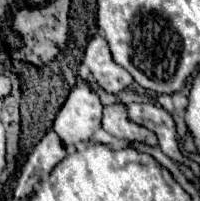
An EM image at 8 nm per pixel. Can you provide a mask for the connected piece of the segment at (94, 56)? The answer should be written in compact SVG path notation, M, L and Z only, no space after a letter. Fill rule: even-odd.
M97 34L89 42L83 64L87 64L89 70L93 72L97 86L101 86L103 90L107 90L111 94L117 94L133 84L133 76L125 68L119 68L119 64L115 64L115 60L111 60L109 44L101 34Z

